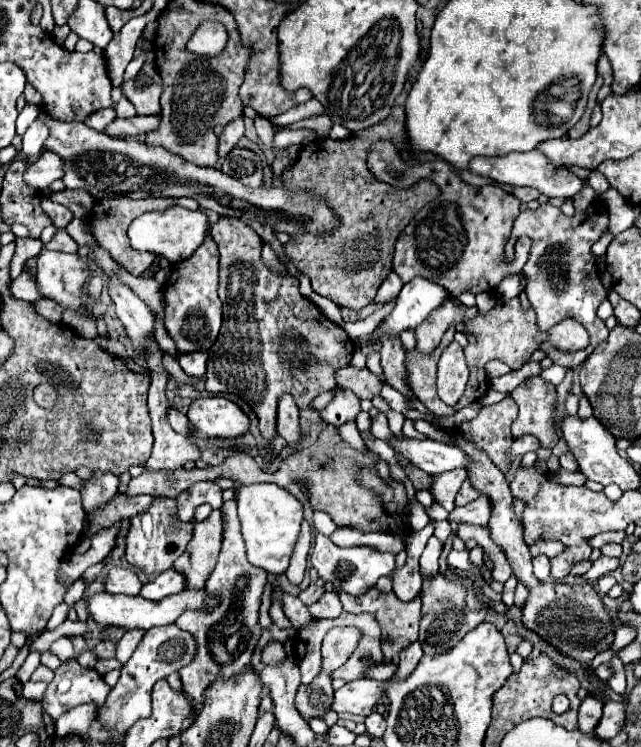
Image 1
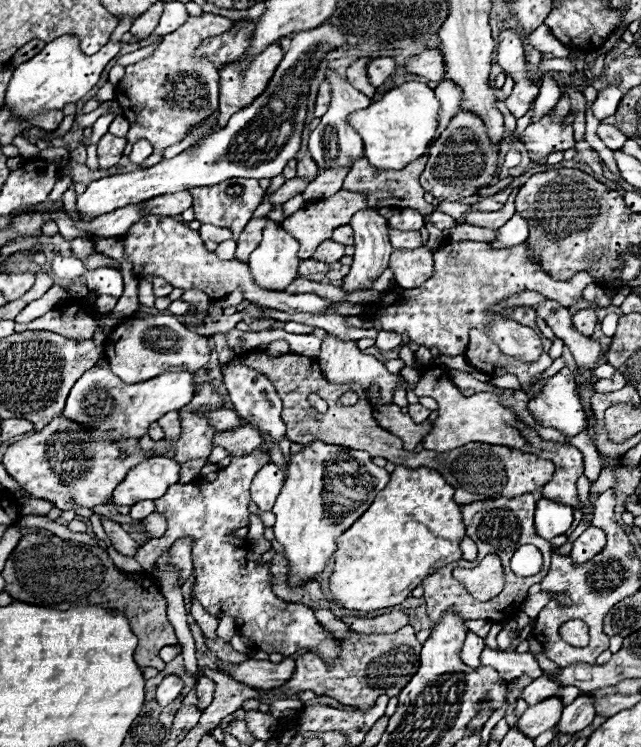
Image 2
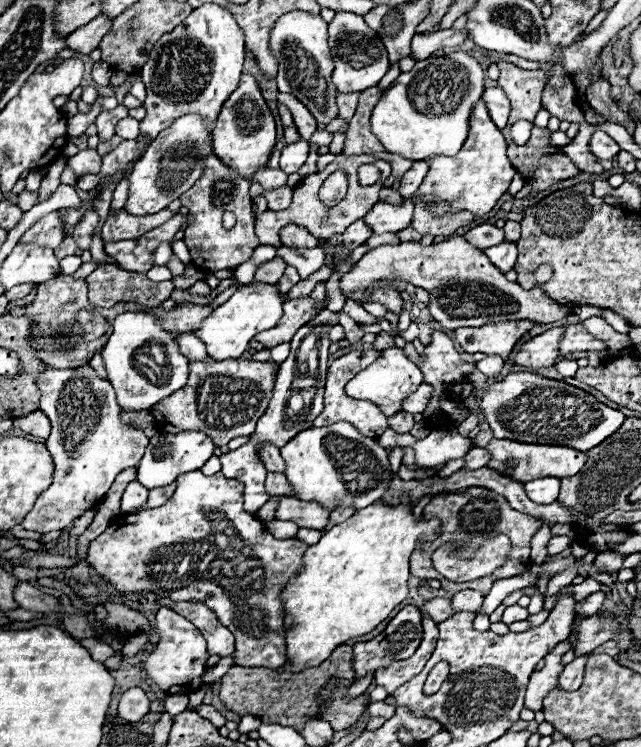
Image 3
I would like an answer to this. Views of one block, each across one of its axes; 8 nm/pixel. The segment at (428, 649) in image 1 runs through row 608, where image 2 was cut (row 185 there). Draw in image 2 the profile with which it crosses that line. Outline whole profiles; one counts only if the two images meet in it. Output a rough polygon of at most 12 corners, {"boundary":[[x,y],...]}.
{"boundary":[[452,118],[420,184],[440,202],[486,188],[498,170],[482,120]]}

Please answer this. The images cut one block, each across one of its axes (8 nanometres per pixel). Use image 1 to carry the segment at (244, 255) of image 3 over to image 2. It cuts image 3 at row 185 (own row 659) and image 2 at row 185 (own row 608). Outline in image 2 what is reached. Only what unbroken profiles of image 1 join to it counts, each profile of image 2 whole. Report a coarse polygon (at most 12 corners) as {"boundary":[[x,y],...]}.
{"boundary":[[258,180],[188,188],[202,224],[240,232],[264,198]]}

